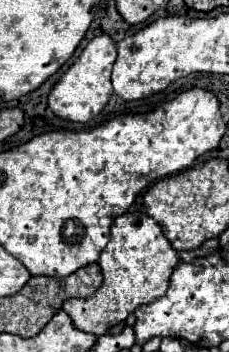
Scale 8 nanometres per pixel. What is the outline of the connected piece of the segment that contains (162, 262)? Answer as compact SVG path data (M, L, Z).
M123 213L111 225L111 239L99 257L103 271L101 287L85 299L67 299L63 311L73 319L73 325L93 335L105 335L109 327L125 321L139 305L153 303L165 295L169 275L177 267L177 251L165 239L161 227L145 213Z

